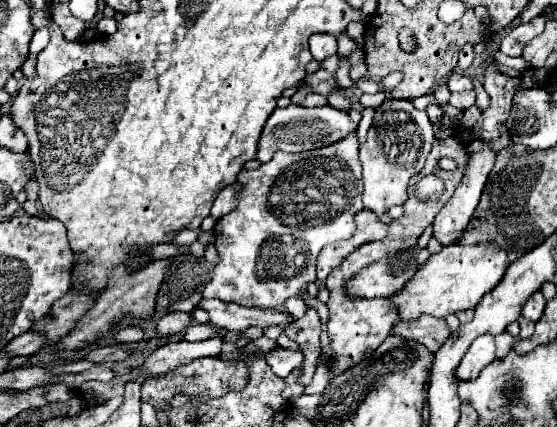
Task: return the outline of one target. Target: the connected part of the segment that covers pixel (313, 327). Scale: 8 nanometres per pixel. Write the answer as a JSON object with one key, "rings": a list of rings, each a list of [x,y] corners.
{"rings":[[[307,309],[303,319],[295,319],[293,325],[285,327],[285,335],[295,341],[303,353],[303,363],[301,363],[301,385],[309,385],[313,379],[313,373],[317,369],[317,361],[321,357],[321,347],[319,347],[319,333],[321,333],[321,321],[315,309]]]}

